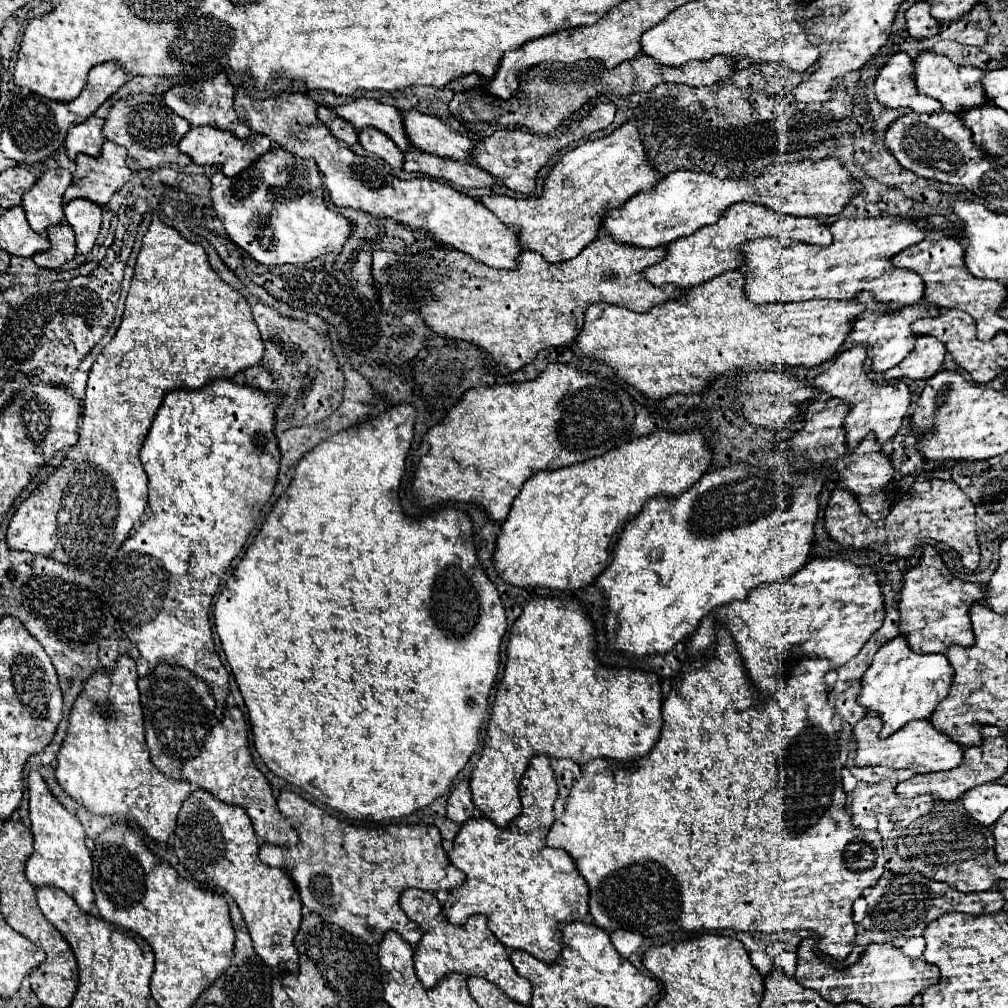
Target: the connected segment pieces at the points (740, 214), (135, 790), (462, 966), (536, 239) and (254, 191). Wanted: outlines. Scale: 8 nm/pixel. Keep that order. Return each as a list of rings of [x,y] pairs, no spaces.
[[[736,203],[720,215],[718,223],[706,225],[690,237],[680,237],[680,239],[668,243],[666,257],[660,263],[644,269],[644,277],[654,287],[664,287],[668,283],[672,283],[680,289],[698,287],[724,271],[738,269],[740,267],[740,253],[738,251],[744,241],[750,241],[756,237],[770,237],[770,235],[772,237],[788,237],[788,239],[796,239],[796,241],[812,243],[812,245],[832,243],[832,235],[828,231],[828,225],[820,223],[818,218],[784,216],[768,209],[768,207],[760,207],[754,203]]]
[[[124,655],[116,661],[116,669],[112,675],[98,671],[86,681],[84,691],[78,695],[70,711],[68,733],[58,753],[56,781],[78,805],[86,807],[88,811],[96,815],[114,815],[116,819],[126,819],[128,825],[138,825],[158,845],[168,843],[170,835],[176,829],[180,807],[186,801],[186,797],[192,793],[192,785],[160,775],[150,761],[148,745],[144,739],[144,717],[142,717],[138,673],[134,659]]]
[[[406,889],[400,895],[400,907],[408,915],[408,919],[416,921],[422,929],[422,941],[414,951],[414,969],[418,979],[426,989],[432,989],[442,981],[448,973],[462,973],[466,977],[484,977],[490,983],[498,985],[512,1001],[528,1005],[532,999],[532,985],[520,977],[510,963],[510,951],[494,937],[488,929],[488,919],[484,915],[474,915],[466,925],[452,925],[444,919],[440,903],[434,893],[420,889]]]
[[[628,121],[622,127],[618,127],[614,133],[588,141],[572,151],[568,151],[552,169],[550,177],[546,179],[544,185],[544,195],[538,199],[512,199],[512,197],[498,197],[498,195],[486,195],[480,197],[480,203],[492,211],[504,225],[516,227],[518,229],[518,241],[524,249],[538,251],[548,263],[560,263],[576,257],[590,241],[596,239],[598,229],[600,229],[600,215],[608,207],[620,207],[626,199],[640,191],[652,189],[660,181],[660,175],[652,171],[652,167],[646,165],[644,159],[644,145],[642,139],[636,131],[636,123]]]
[[[282,147],[272,149],[272,153],[264,155],[264,159],[258,159],[256,165],[236,177],[226,177],[218,171],[210,181],[212,203],[228,237],[258,263],[300,263],[300,257],[304,257],[302,263],[306,263],[306,259],[310,261],[324,253],[340,253],[350,235],[350,221],[330,211],[324,203],[316,163],[288,155]]]

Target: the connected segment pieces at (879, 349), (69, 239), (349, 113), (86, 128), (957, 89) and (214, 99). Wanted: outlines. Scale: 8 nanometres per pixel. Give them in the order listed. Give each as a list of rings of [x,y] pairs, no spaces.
[[[868,291],[856,295],[856,299],[862,301],[866,305],[866,309],[854,319],[852,329],[848,333],[848,339],[852,341],[852,339],[862,339],[862,337],[874,337],[868,343],[868,349],[872,351],[872,371],[874,373],[884,373],[886,369],[900,363],[908,355],[908,351],[912,351],[912,343],[914,343],[914,333],[910,331],[912,321],[922,319],[922,317],[936,317],[938,315],[936,305],[930,305],[930,309],[928,309],[928,305],[922,305],[922,303],[902,307],[900,311],[894,311],[894,313],[884,313],[884,311],[880,311],[878,303],[872,303],[872,295],[868,295]]]
[[[54,225],[48,231],[48,239],[50,239],[50,249],[44,253],[36,253],[32,259],[38,267],[48,267],[48,269],[56,269],[62,267],[64,263],[68,263],[70,259],[74,259],[76,255],[76,241],[72,235],[72,227],[68,225]]]
[[[360,97],[360,99],[352,101],[350,105],[340,105],[340,107],[332,107],[332,109],[342,119],[350,121],[356,129],[372,127],[372,129],[386,133],[402,153],[406,153],[410,147],[414,147],[406,135],[402,113],[390,105]]]
[[[90,117],[88,121],[84,121],[76,127],[70,127],[70,133],[66,137],[68,157],[74,159],[80,153],[98,157],[104,141],[106,141],[102,135],[102,127],[104,127],[104,119],[100,119],[100,117]]]
[[[920,51],[918,57],[914,59],[914,77],[916,77],[916,89],[928,97],[938,99],[946,111],[960,113],[958,111],[960,107],[974,107],[974,105],[986,103],[984,93],[980,91],[982,71],[970,65],[966,67],[956,65],[944,55],[936,55],[932,51]]]
[[[224,71],[216,73],[214,77],[206,79],[206,81],[194,81],[194,83],[184,83],[184,85],[176,85],[170,91],[166,91],[164,95],[164,103],[178,113],[180,117],[184,117],[192,127],[200,127],[200,125],[208,125],[208,127],[216,127],[216,129],[224,129],[230,131],[232,135],[236,135],[238,139],[246,139],[248,135],[252,135],[252,131],[248,129],[246,123],[240,123],[240,119],[234,113],[234,87],[230,85],[228,77]]]

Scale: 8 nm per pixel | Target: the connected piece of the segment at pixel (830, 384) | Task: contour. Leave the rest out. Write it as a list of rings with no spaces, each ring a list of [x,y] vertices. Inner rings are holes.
[[[852,347],[852,349],[846,349],[842,351],[834,365],[818,375],[814,379],[814,387],[822,393],[828,393],[830,397],[838,397],[842,399],[844,403],[850,405],[850,411],[846,413],[844,417],[844,431],[846,431],[846,449],[848,451],[854,451],[858,447],[858,443],[868,435],[872,433],[876,437],[876,443],[882,447],[884,443],[888,443],[896,431],[900,429],[902,421],[904,421],[904,415],[908,411],[908,405],[910,405],[910,391],[904,383],[888,383],[888,385],[876,385],[874,381],[870,381],[866,377],[866,373],[862,371],[862,365],[864,365],[864,359],[866,359],[866,351],[864,347]]]

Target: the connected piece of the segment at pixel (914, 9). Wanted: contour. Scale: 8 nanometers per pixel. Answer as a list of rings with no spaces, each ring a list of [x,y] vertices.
[[[926,1],[914,3],[910,9],[906,9],[906,31],[914,39],[932,37],[938,33],[938,21],[930,15],[930,7]]]

